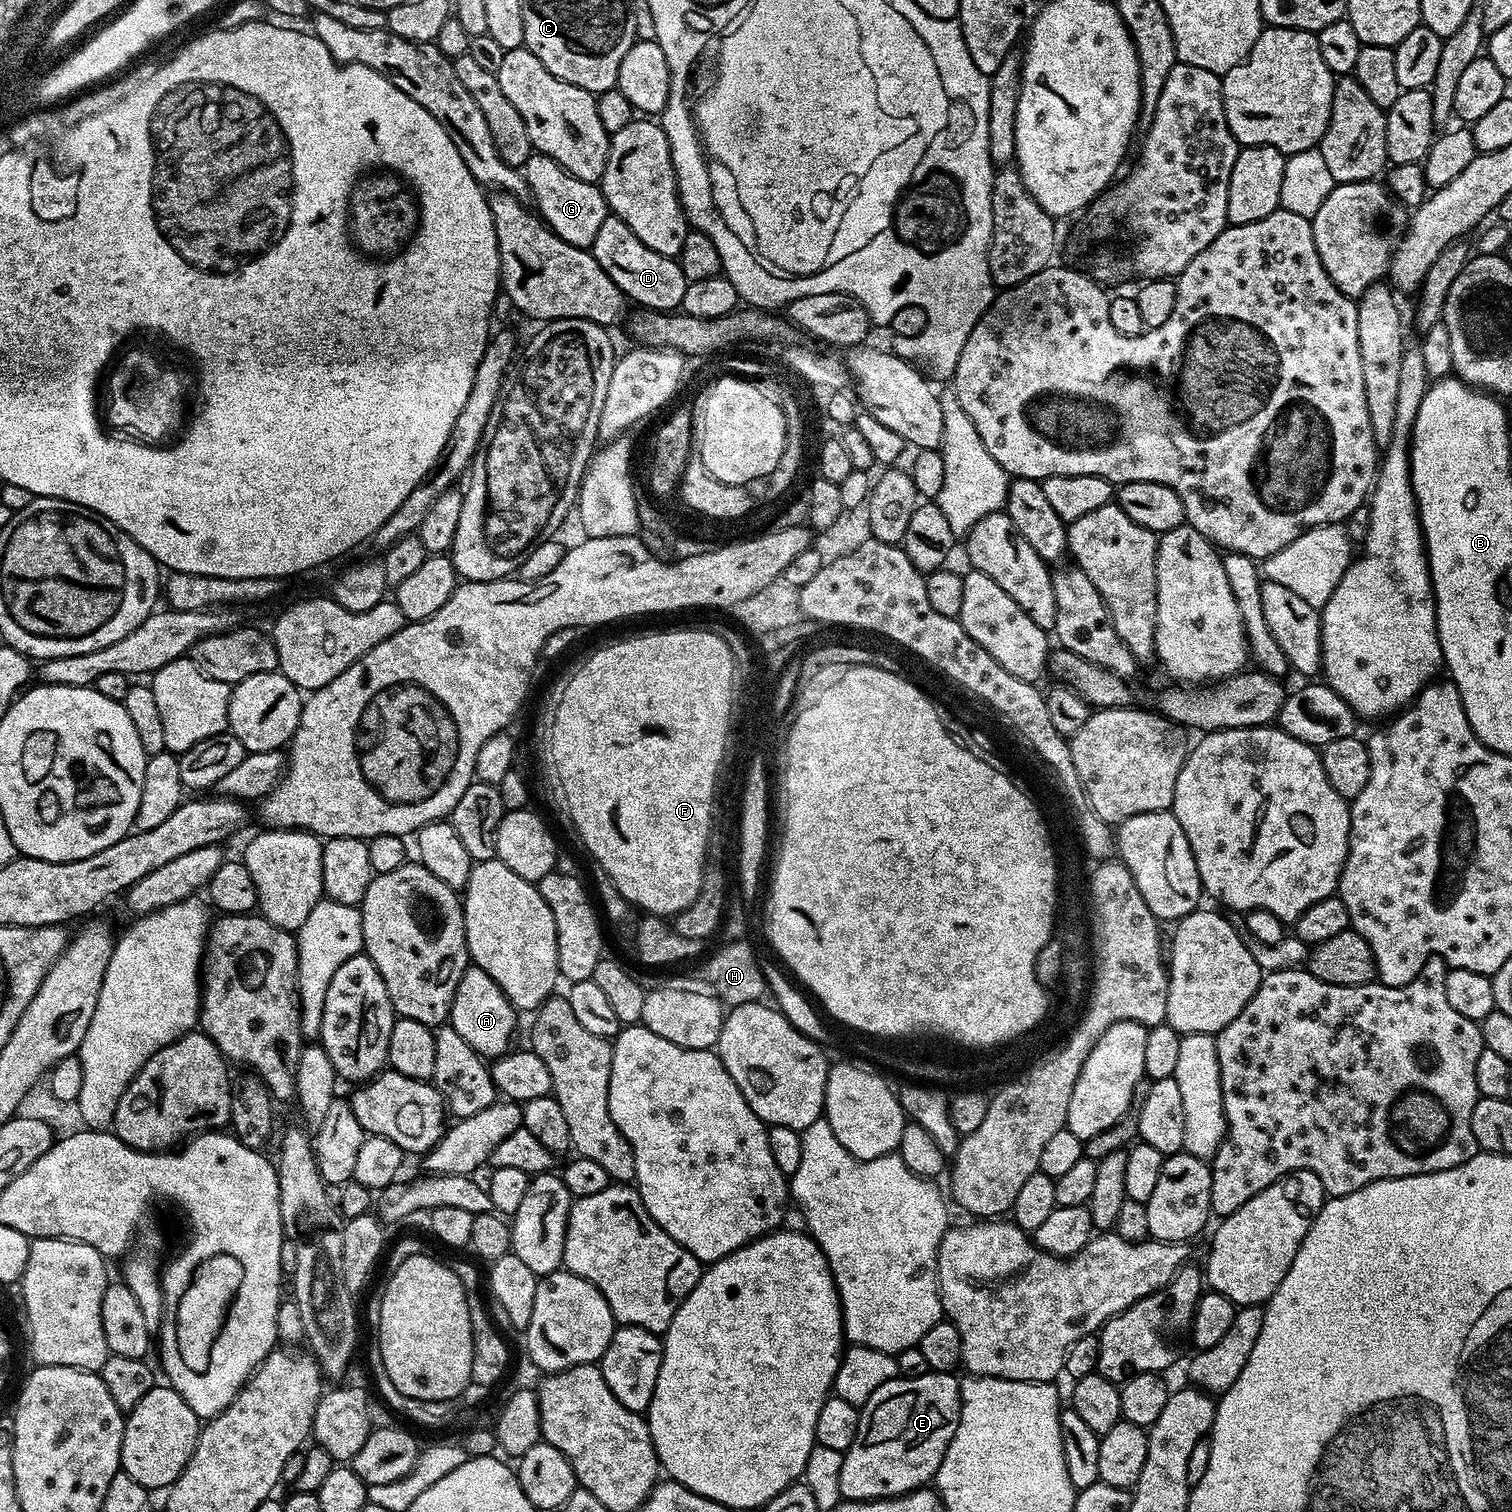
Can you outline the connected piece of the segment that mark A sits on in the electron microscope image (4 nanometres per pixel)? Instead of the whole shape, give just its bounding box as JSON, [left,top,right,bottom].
[450,966,518,1058]

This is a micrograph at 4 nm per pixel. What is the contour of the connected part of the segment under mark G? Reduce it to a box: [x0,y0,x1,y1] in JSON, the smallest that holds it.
[522,151,610,249]

